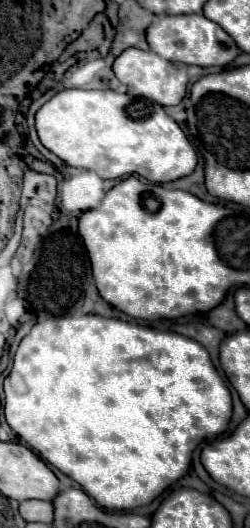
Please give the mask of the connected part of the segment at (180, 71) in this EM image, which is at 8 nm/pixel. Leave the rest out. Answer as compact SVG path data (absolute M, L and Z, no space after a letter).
M137 48L125 50L121 56L117 56L113 64L113 72L119 78L119 82L129 88L127 90L129 94L151 98L153 102L159 102L161 106L177 106L187 92L187 64L169 62L151 50L147 52Z

